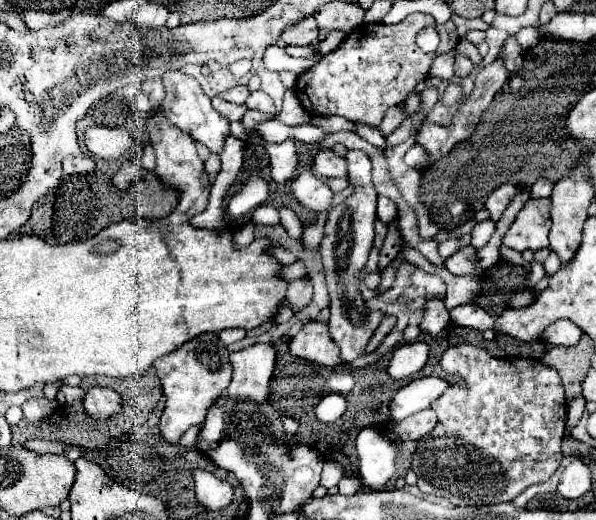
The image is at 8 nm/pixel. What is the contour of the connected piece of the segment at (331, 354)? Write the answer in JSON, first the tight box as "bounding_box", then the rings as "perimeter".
{"bounding_box":[289,322,339,366],"perimeter":[[[307,322],[289,342],[291,354],[311,360],[321,366],[339,366],[339,346],[331,340],[327,324],[323,322]]]}

